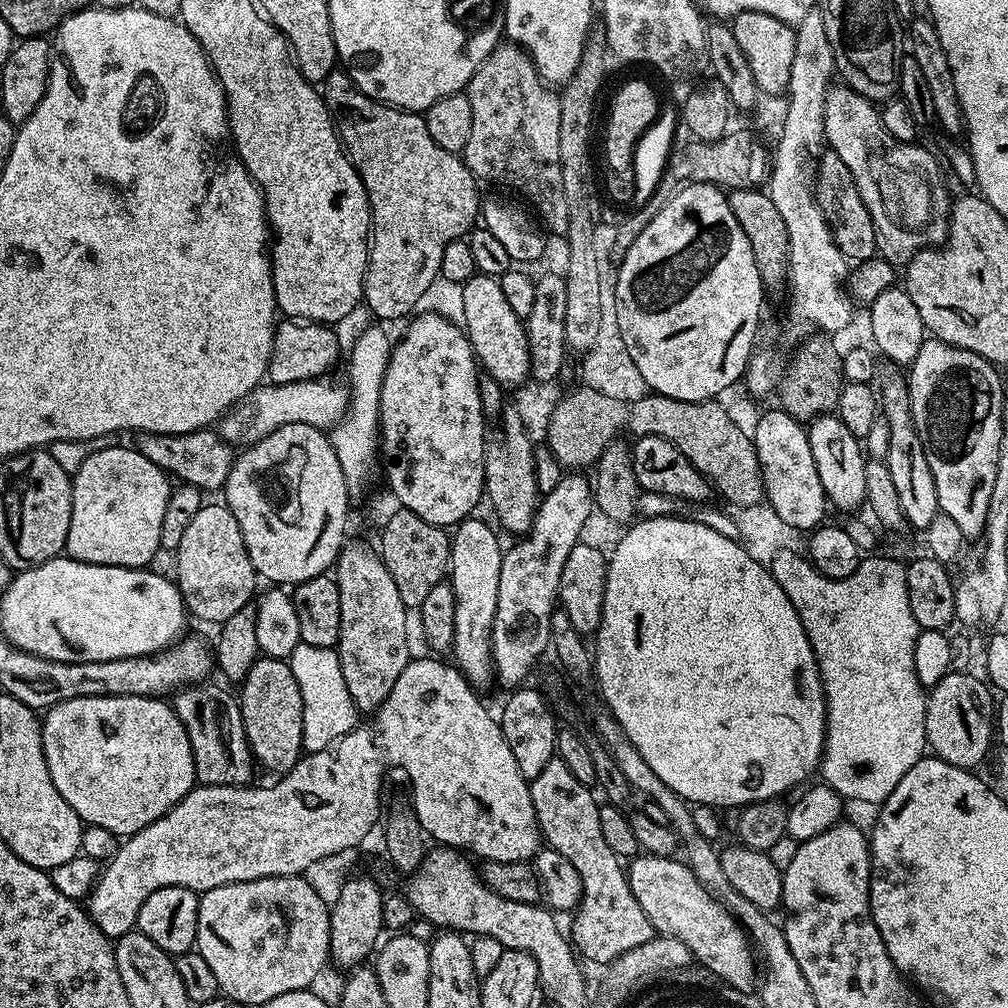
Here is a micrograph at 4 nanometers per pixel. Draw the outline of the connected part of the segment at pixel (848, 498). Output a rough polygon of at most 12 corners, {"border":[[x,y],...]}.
{"border":[[839,415],[806,428],[831,507],[865,503],[866,452]]}

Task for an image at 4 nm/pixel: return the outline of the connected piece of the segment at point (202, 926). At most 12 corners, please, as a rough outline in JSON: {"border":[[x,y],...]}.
{"border":[[303,875],[200,896],[194,948],[227,999],[311,989],[330,905]]}

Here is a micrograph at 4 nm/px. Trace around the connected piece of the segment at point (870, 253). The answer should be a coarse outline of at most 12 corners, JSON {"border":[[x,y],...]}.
{"border":[[828,150],[816,205],[848,262],[873,259],[876,227],[846,162]]}

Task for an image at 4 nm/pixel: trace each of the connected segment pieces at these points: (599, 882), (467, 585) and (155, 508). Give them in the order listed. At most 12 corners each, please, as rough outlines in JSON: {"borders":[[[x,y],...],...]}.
{"borders":[[[559,758],[530,782],[547,847],[584,883],[573,926],[605,961],[654,935],[602,838],[593,789]],[[469,518],[450,540],[454,664],[496,680],[492,627],[502,547]],[[97,448],[71,477],[74,560],[148,568],[169,473]]]}

